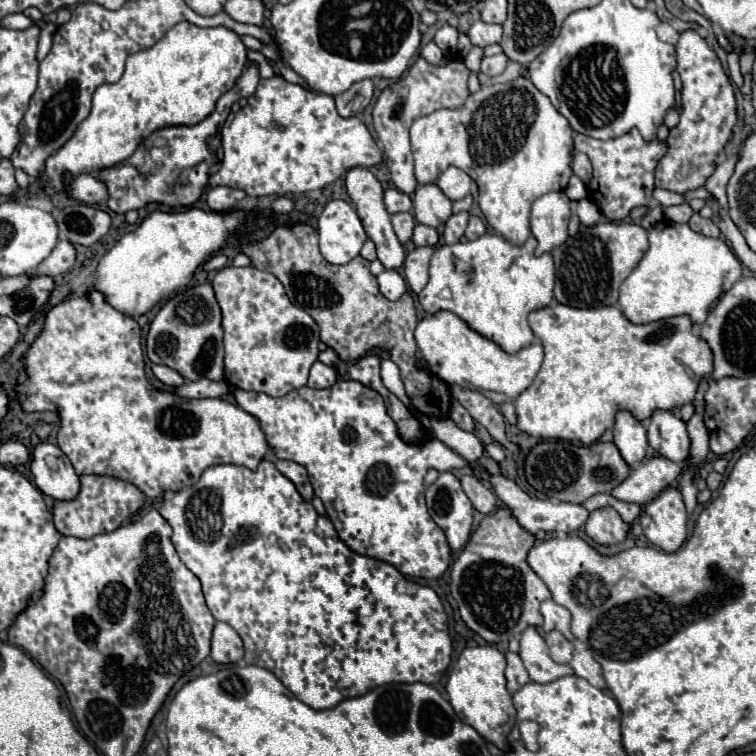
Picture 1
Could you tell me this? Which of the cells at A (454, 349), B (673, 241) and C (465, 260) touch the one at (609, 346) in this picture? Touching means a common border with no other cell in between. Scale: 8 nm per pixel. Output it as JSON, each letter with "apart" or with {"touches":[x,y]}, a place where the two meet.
{"A":{"touches":[536,372]},"B":{"touches":[656,320]},"C":{"touches":[532,311]}}

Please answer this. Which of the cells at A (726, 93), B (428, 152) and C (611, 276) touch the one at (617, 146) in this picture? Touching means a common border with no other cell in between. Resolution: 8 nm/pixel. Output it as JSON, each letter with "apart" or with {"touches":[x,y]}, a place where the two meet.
{"A":{"touches":[657,163]},"B":{"touches":[573,143]},"C":{"touches":[614,221]}}

